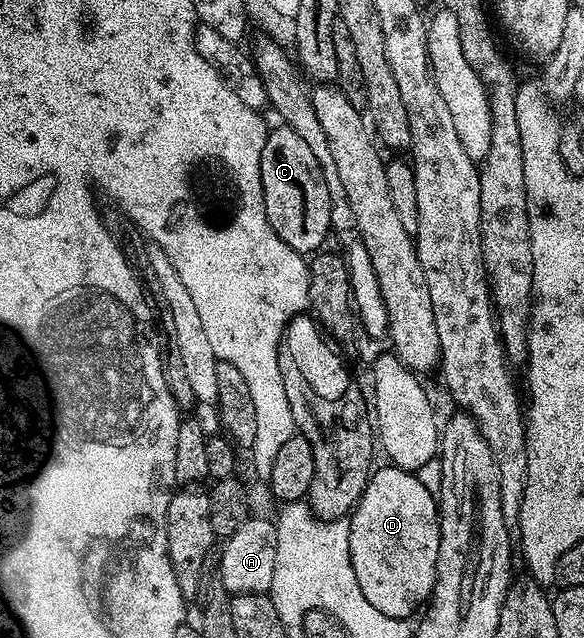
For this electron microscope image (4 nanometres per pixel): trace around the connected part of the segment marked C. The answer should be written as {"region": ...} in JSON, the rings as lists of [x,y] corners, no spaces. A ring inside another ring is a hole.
{"region":[[[279,125],[263,140],[264,148],[260,158],[262,193],[266,205],[266,217],[286,245],[301,253],[316,253],[321,250],[324,238],[332,231],[330,221],[330,193],[324,184],[322,169],[314,153],[302,139],[287,125]]]}

